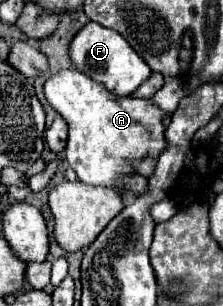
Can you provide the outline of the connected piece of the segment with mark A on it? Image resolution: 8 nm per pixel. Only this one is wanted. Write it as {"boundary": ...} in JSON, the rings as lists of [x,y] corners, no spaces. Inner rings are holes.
{"boundary":[[[76,69],[56,73],[44,85],[48,103],[68,121],[66,161],[76,171],[78,179],[88,185],[106,185],[120,189],[122,177],[136,173],[134,159],[158,159],[166,149],[162,111],[146,99],[124,97],[116,99],[100,83],[82,75]],[[150,107],[150,111],[148,111]],[[150,121],[150,123],[148,123]]]}

